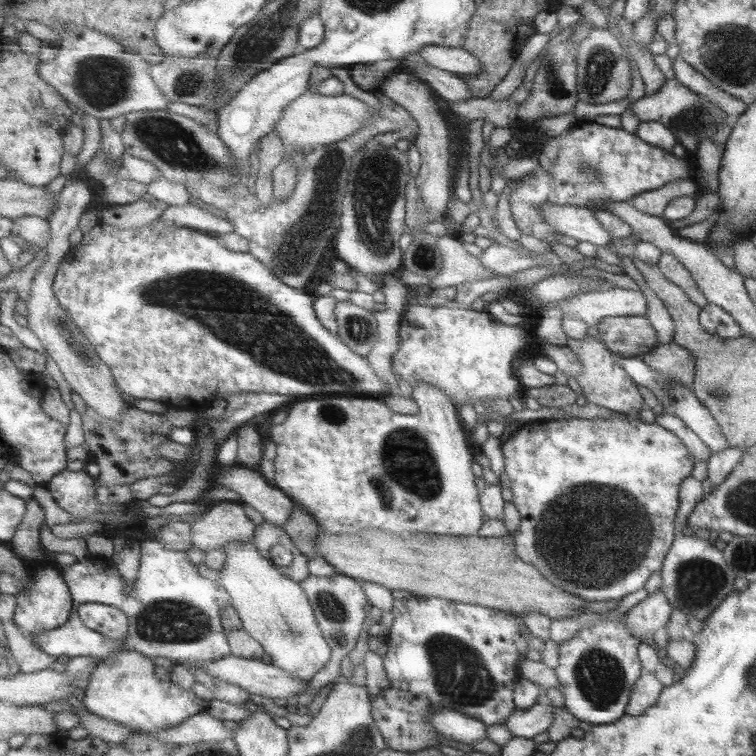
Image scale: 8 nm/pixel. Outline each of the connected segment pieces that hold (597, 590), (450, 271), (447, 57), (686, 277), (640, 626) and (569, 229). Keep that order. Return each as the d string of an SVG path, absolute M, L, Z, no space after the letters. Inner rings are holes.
M634 413L625 418L617 416L605 417L605 419L598 417L594 419L578 417L538 419L522 423L508 439L503 441L503 450L506 456L506 474L514 496L513 504L521 516L519 527L514 532L517 538L517 554L537 567L557 588L563 588L565 592L571 592L573 596L579 596L592 603L601 603L606 600L620 602L623 596L642 588L651 573L660 570L675 535L674 520L679 505L679 485L691 474L694 463L691 452L687 452L686 446L675 434L655 422L641 422Z
M447 235L437 238L438 248L444 257L444 268L431 280L431 288L459 286L471 281L497 278L492 270L483 267L479 257L470 254L458 236Z
M438 44L421 48L420 56L428 63L453 72L465 78L465 75L483 71L481 58L461 47L441 46Z
M661 253L656 268L659 269L659 273L664 278L669 280L669 283L675 284L675 287L683 290L683 293L691 300L692 305L700 308L707 304L688 270L671 254Z
M661 589L652 595L647 595L639 604L631 607L626 612L625 625L629 633L639 637L653 635L656 630L665 627L669 620L671 605L667 604L667 597Z
M541 204L540 213L554 232L571 237L579 243L587 242L605 248L611 241L610 234L594 218L591 209L575 204Z

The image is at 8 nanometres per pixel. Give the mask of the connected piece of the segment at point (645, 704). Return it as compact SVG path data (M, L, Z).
M645 670L632 686L632 692L625 708L625 716L638 716L657 701L663 684L657 680L655 673Z

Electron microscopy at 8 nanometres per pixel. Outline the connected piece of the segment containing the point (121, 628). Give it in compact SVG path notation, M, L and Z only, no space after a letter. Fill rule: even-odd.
M83 603L80 617L85 625L111 638L125 642L129 636L129 616L121 608L101 603Z

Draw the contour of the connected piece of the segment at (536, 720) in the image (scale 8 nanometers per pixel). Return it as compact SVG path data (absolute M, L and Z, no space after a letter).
M538 694L537 701L537 705L530 710L518 709L506 721L506 726L515 737L532 739L551 727L553 706L546 694Z

